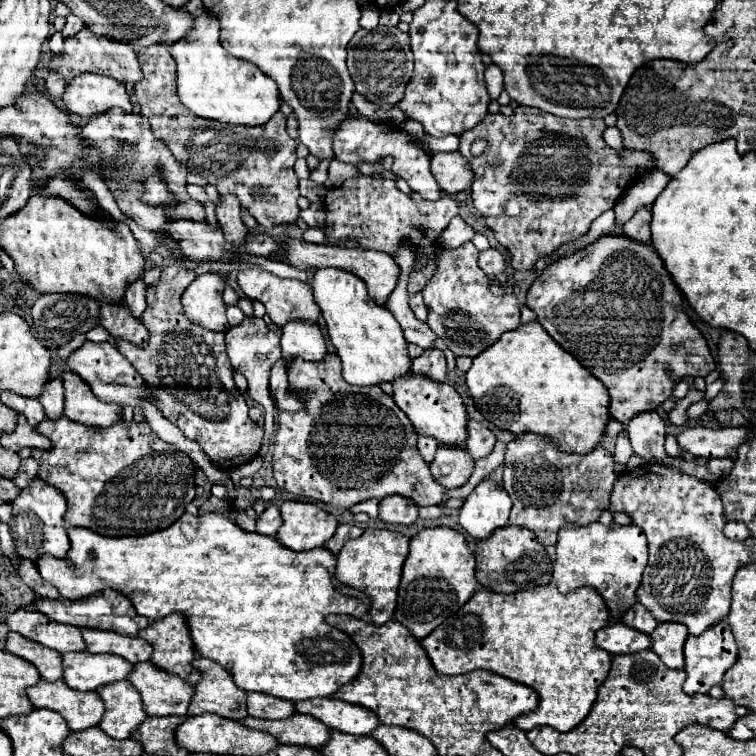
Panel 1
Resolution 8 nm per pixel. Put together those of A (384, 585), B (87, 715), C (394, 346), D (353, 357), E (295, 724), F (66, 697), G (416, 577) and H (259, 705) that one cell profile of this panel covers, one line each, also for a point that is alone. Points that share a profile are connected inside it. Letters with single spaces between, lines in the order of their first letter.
A
B F
C D
E
G
H

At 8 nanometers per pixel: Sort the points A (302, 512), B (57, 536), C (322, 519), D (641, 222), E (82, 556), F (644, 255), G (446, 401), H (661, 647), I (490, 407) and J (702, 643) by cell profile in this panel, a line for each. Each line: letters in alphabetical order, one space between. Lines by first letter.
A C
B
D
E
F
G
H
I
J

